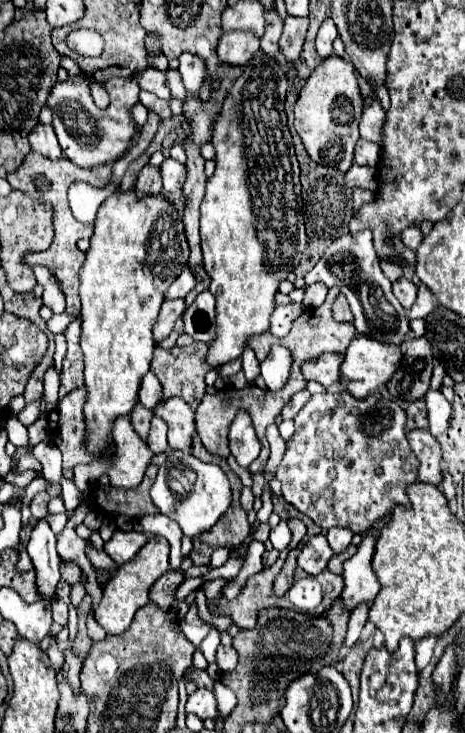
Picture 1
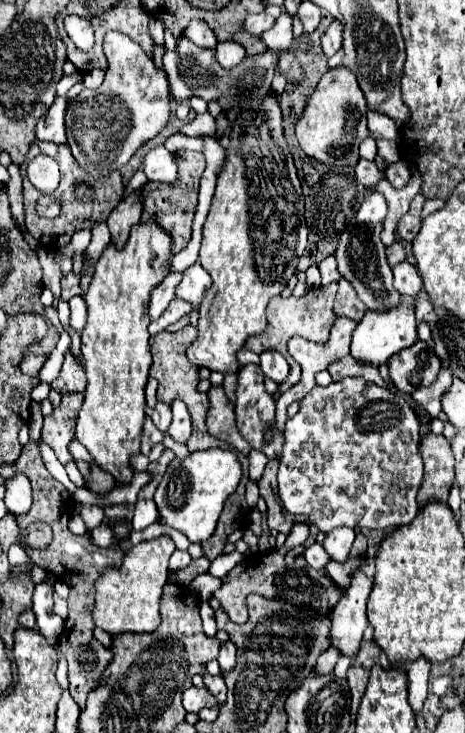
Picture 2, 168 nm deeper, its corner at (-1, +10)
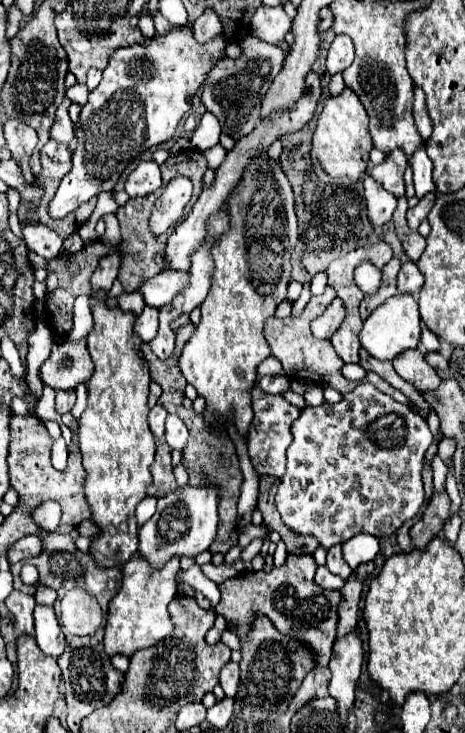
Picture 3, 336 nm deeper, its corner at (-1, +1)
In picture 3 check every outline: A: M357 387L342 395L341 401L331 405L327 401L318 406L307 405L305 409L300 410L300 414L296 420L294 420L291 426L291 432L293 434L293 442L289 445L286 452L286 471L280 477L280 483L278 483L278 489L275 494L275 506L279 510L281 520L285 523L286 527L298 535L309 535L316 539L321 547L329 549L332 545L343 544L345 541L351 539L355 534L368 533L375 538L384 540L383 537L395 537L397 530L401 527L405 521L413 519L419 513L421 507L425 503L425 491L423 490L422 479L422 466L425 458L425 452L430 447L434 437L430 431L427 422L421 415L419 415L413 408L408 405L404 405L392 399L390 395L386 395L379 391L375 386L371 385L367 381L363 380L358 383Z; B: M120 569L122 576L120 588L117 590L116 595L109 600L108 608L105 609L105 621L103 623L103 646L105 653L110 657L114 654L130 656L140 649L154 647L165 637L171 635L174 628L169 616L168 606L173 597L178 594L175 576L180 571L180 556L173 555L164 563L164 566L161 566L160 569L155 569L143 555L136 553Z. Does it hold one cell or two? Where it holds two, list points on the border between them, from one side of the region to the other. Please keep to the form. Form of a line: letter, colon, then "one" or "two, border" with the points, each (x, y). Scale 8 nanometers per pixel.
A: one
B: one

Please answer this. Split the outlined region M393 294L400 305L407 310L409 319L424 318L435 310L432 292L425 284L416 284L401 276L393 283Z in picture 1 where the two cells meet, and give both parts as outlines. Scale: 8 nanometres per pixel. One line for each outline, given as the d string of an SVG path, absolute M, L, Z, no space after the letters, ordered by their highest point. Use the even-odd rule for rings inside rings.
M401 276L393 283L393 294L400 305L407 311L410 310L417 297L418 284Z
M418 284L416 301L414 301L410 310L407 311L409 319L425 319L428 313L432 313L435 310L435 305L432 300L433 296L432 292L429 292L428 287L425 287L425 284Z

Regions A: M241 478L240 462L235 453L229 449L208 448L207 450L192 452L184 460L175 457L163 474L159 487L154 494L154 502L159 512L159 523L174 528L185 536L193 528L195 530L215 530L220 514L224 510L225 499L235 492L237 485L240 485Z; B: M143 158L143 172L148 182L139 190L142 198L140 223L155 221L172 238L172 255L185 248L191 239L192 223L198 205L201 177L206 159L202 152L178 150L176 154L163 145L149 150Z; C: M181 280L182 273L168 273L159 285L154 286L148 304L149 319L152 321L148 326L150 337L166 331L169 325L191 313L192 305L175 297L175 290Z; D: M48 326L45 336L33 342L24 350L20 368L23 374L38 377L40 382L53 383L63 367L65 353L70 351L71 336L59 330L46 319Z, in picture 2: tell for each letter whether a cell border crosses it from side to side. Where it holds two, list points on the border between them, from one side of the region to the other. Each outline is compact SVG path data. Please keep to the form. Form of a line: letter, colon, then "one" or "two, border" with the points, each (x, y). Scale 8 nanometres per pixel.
A: one
B: two, border (172, 155), (177, 169), (176, 178), (170, 182), (149, 181)
C: two, border (175, 299), (155, 319), (151, 320)
D: two, border (60, 334), (43, 362), (38, 377)

